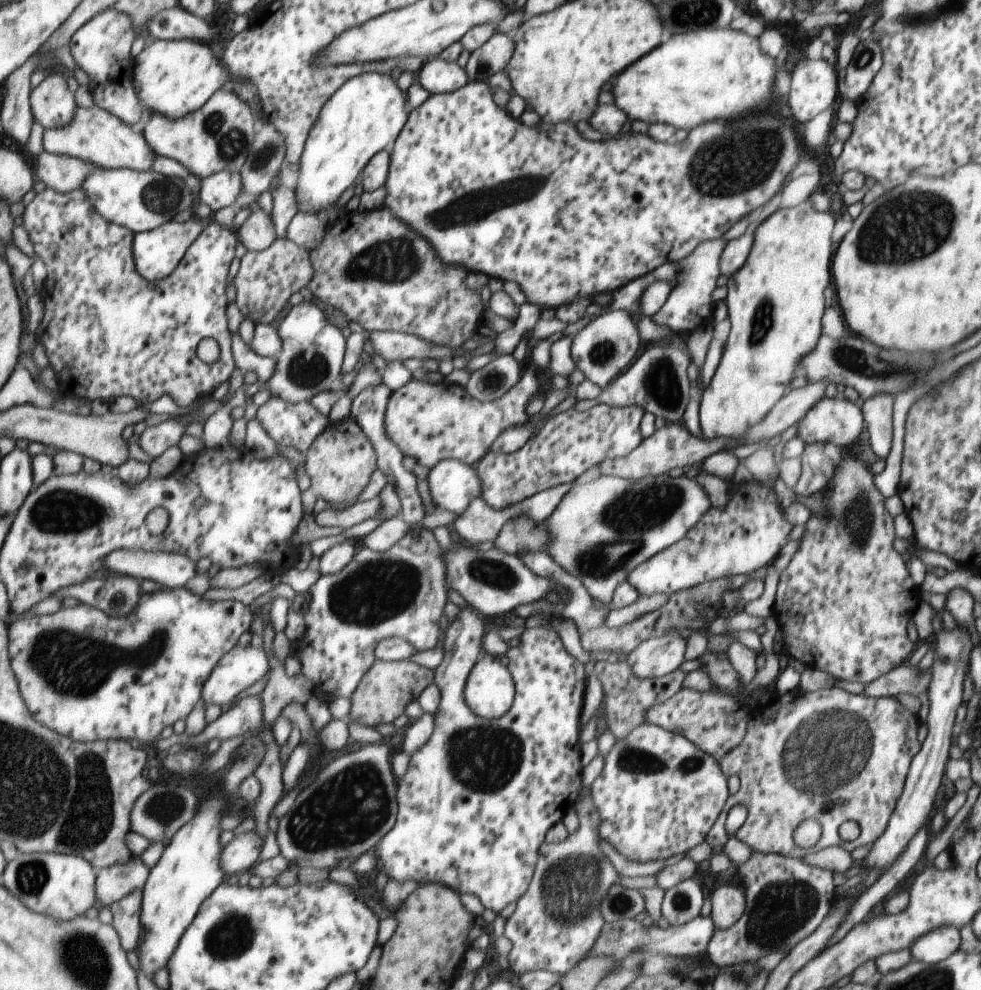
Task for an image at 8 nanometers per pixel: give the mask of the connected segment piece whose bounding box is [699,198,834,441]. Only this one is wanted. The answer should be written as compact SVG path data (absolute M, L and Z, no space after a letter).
M809 198L794 208L779 209L759 225L747 262L727 278L728 296L724 302L732 326L716 373L710 384L702 387L699 414L703 438L736 441L744 437L750 426L764 419L782 399L794 372L800 372L801 361L817 348L822 334L820 318L826 306L824 290L830 284L832 230L832 214L816 210Z

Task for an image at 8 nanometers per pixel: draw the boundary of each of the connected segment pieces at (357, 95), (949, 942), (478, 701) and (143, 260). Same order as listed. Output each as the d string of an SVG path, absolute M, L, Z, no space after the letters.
M370 71L349 79L327 105L311 133L296 187L301 204L313 206L315 212L311 213L332 209L348 186L354 186L366 162L371 163L374 154L398 139L410 116L406 101L407 96L388 72Z
M945 925L920 936L910 950L912 957L916 961L938 963L957 952L960 944L959 930Z
M486 653L465 686L465 702L478 717L498 719L511 711L515 697L515 683L508 668Z
M195 215L188 222L168 222L152 231L138 233L135 236L135 262L142 276L150 281L164 280L171 276L183 263L191 247L204 233L204 224Z

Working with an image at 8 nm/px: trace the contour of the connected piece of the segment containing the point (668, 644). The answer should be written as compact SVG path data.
M676 633L647 639L626 657L626 662L640 679L664 677L677 670L685 660L686 641Z

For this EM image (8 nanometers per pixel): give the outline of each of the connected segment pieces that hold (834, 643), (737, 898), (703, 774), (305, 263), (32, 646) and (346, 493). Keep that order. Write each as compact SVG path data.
M843 450L841 466L835 469L833 478L828 481L831 483L830 491L823 497L827 498L827 505L831 510L831 518L826 521L820 519L812 513L811 518L806 523L806 532L801 540L797 554L791 559L786 569L780 574L780 582L778 584L776 602L773 609L773 615L776 617L778 624L784 629L784 644L790 646L791 655L795 659L800 660L808 665L809 668L818 669L827 672L836 679L848 680L850 682L861 682L865 685L879 679L885 673L895 669L901 662L908 659L907 656L914 650L914 641L911 636L909 626L910 616L914 614L914 610L918 608L918 590L916 584L908 572L906 560L894 550L894 518L886 512L884 508L885 497L876 490L875 482L872 482L873 474L866 470L863 462L858 459L856 454L851 450Z
M722 884L712 894L712 913L718 929L732 927L746 911L747 898L743 888L737 884Z
M651 723L641 725L627 738L617 739L612 751L604 758L603 772L590 786L601 817L599 832L603 840L631 861L647 863L668 858L702 844L731 796L728 778L720 762L686 737Z
M278 238L277 242L263 252L248 251L238 264L239 270L231 285L235 290L234 304L244 312L255 324L274 322L288 300L300 290L312 283L315 276L311 252L289 239Z
M162 586L158 592L144 594L138 607L126 617L115 617L106 614L103 609L94 605L81 604L75 608L65 608L57 614L49 616L37 616L28 614L22 616L16 623L9 626L9 654L13 670L16 672L23 698L27 701L27 706L32 715L41 724L71 737L77 742L97 742L104 741L130 741L139 740L143 746L151 747L168 726L174 726L178 720L187 719L192 712L203 702L204 690L210 678L215 674L215 669L221 661L232 653L240 644L242 636L253 629L255 624L256 612L244 602L232 600L208 600L190 588L169 588Z
M350 417L341 423L331 424L329 430L307 453L306 472L312 480L312 486L304 492L304 501L310 514L320 498L330 504L358 500L366 488L370 474L376 470L376 452L374 446L370 446L370 438L358 428L358 422Z

